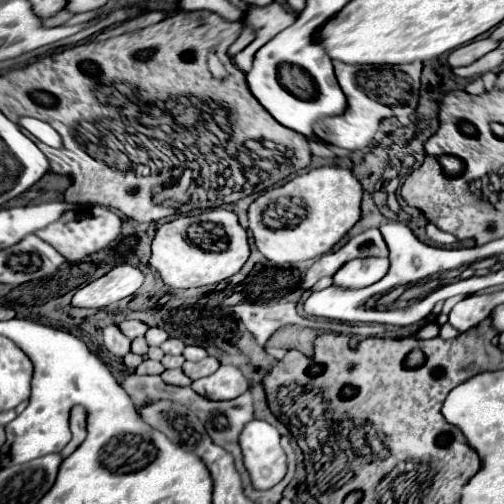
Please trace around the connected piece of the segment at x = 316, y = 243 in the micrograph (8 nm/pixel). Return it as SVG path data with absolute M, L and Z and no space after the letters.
M317 167L303 175L297 175L283 187L269 189L267 193L259 195L249 205L247 217L249 217L249 231L253 233L255 247L259 249L259 253L263 257L267 257L275 265L291 265L291 263L321 257L323 253L329 253L333 249L333 245L359 221L361 197L363 197L361 183L355 179L355 175L349 169Z

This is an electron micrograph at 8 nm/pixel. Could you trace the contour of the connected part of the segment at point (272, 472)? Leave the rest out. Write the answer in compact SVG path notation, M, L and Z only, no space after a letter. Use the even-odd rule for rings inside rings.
M253 419L239 433L245 469L255 489L269 489L285 477L287 457L279 441L277 429L261 419Z

